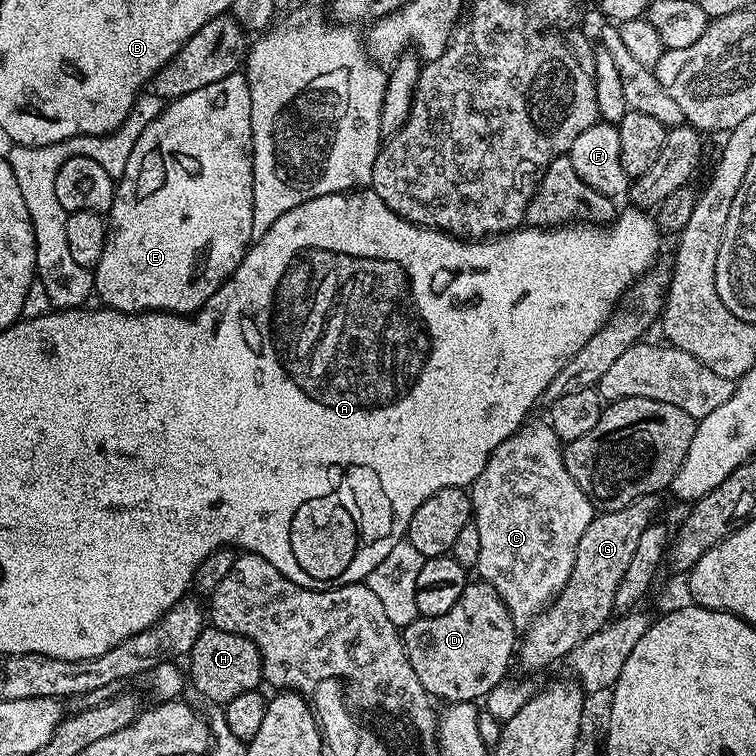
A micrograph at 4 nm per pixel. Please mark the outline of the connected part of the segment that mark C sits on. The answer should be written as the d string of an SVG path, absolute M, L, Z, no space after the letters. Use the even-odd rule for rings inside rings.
M533 422L525 423L515 436L511 436L509 440L502 442L488 455L488 461L482 470L482 474L478 474L478 478L470 486L472 520L478 526L479 535L479 553L475 571L477 573L480 572L479 579L483 581L483 583L494 586L494 590L500 595L499 601L506 609L511 623L513 620L513 622L520 627L520 630L527 629L528 625L556 599L556 595L566 586L566 582L574 570L574 558L578 550L578 538L582 538L582 534L586 534L586 526L590 526L594 515L594 501L581 490L578 486L578 482L574 482L570 470L564 465L564 448L562 447L562 441L554 434L551 423L532 423Z

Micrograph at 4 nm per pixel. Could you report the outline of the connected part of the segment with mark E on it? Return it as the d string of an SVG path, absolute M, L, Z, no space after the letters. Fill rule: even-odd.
M243 71L231 72L226 78L218 78L218 82L210 82L210 86L202 86L202 90L194 90L182 98L165 103L164 109L142 130L142 138L138 138L134 151L130 153L130 162L126 162L126 170L118 178L116 196L112 199L112 208L106 214L110 225L106 234L106 246L102 246L102 258L94 269L94 292L99 303L106 308L119 312L178 312L191 314L202 307L234 274L234 270L242 262L254 237L254 170L252 169L252 127L250 126L250 86L248 77Z

